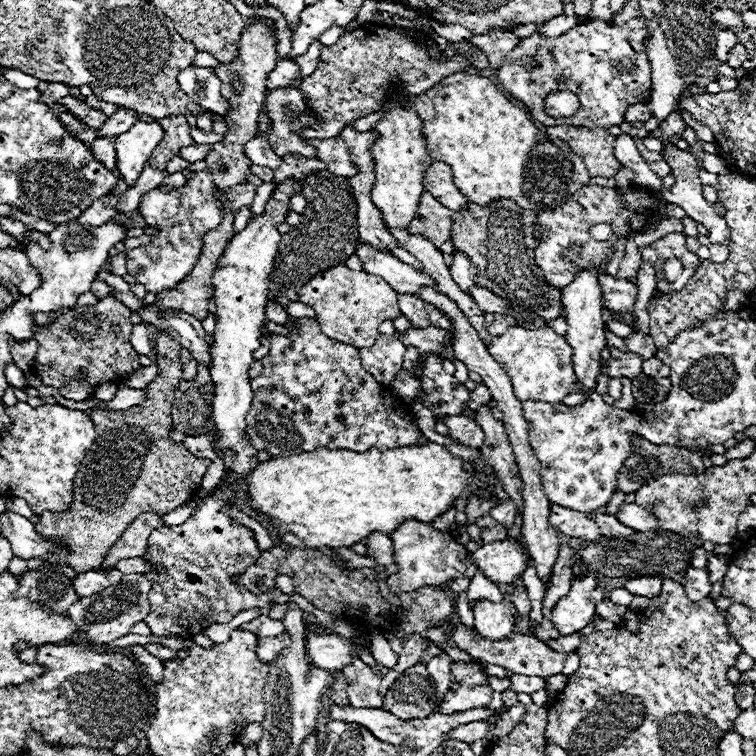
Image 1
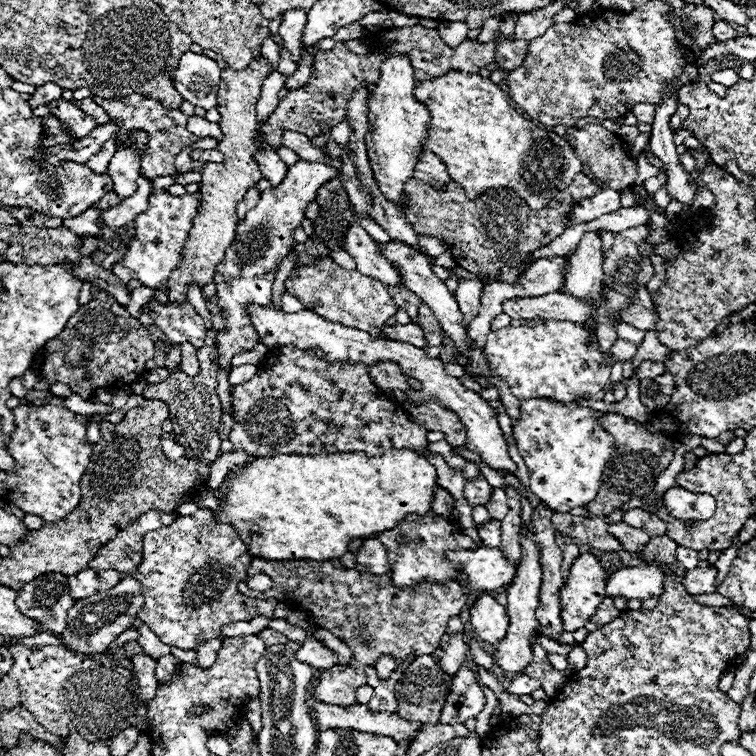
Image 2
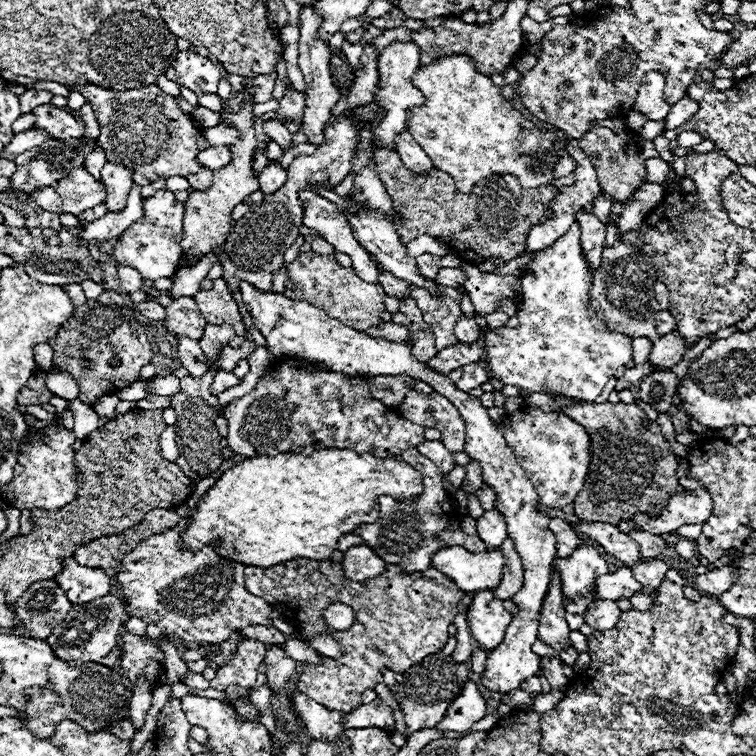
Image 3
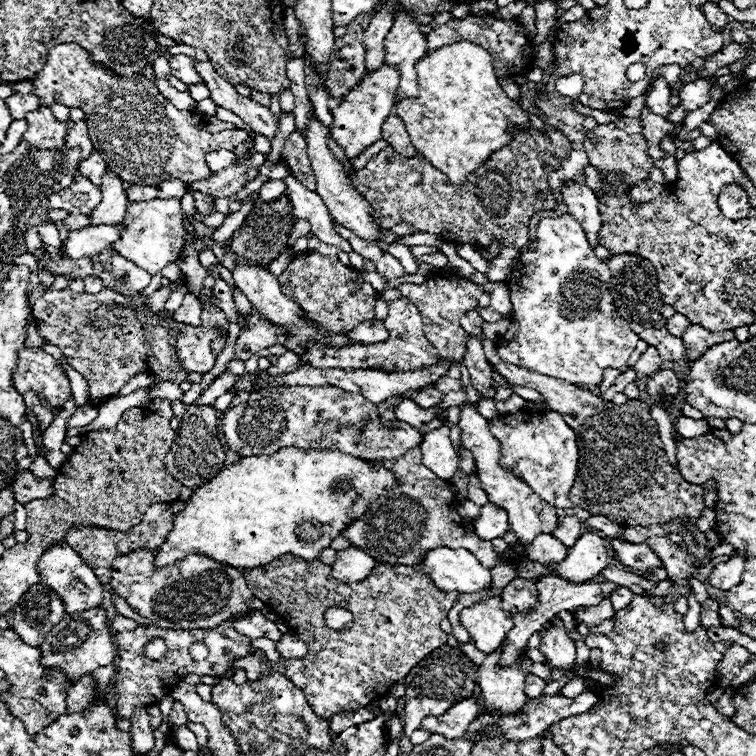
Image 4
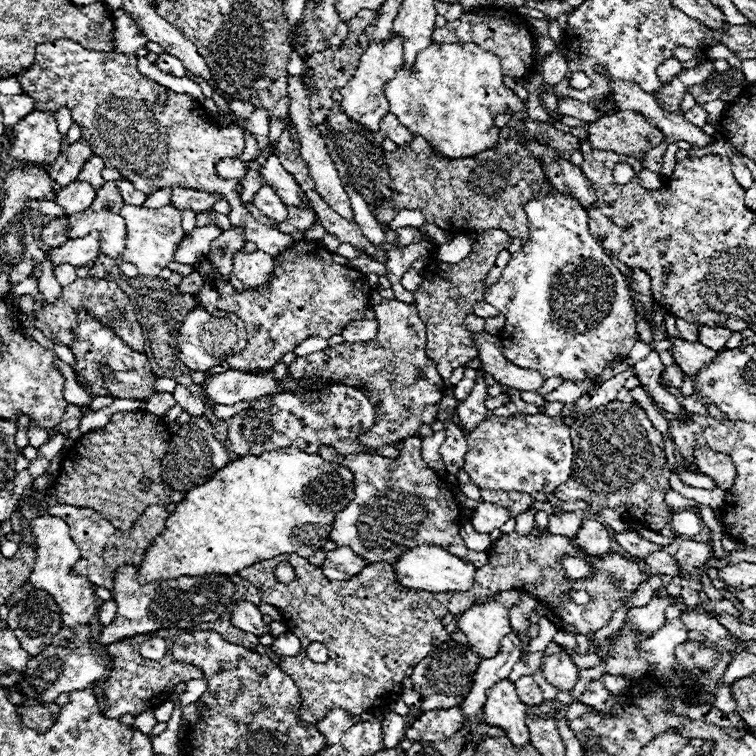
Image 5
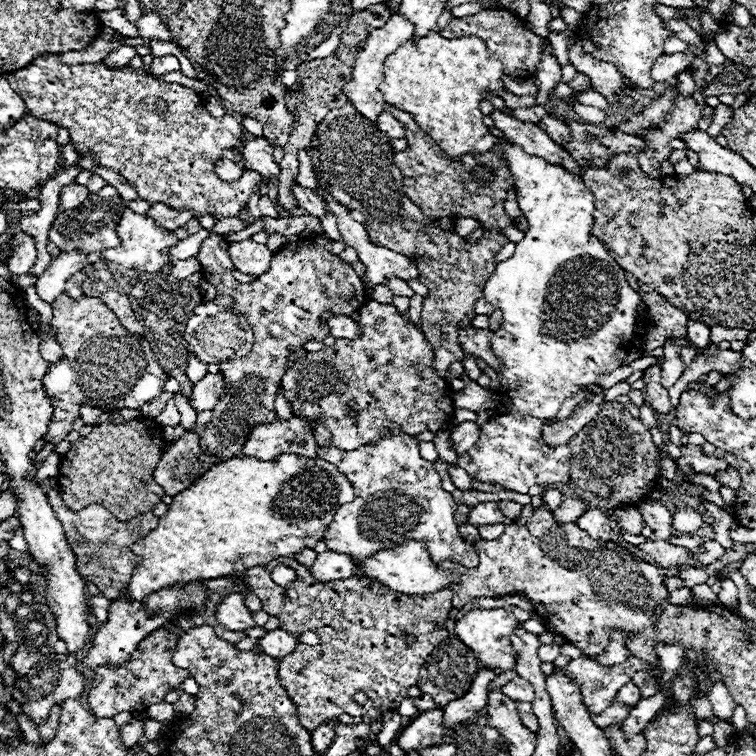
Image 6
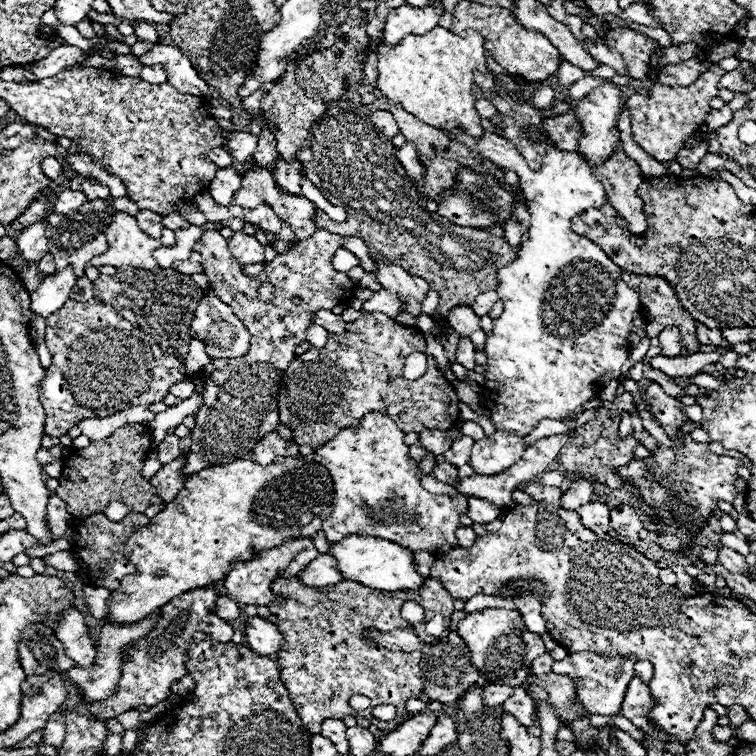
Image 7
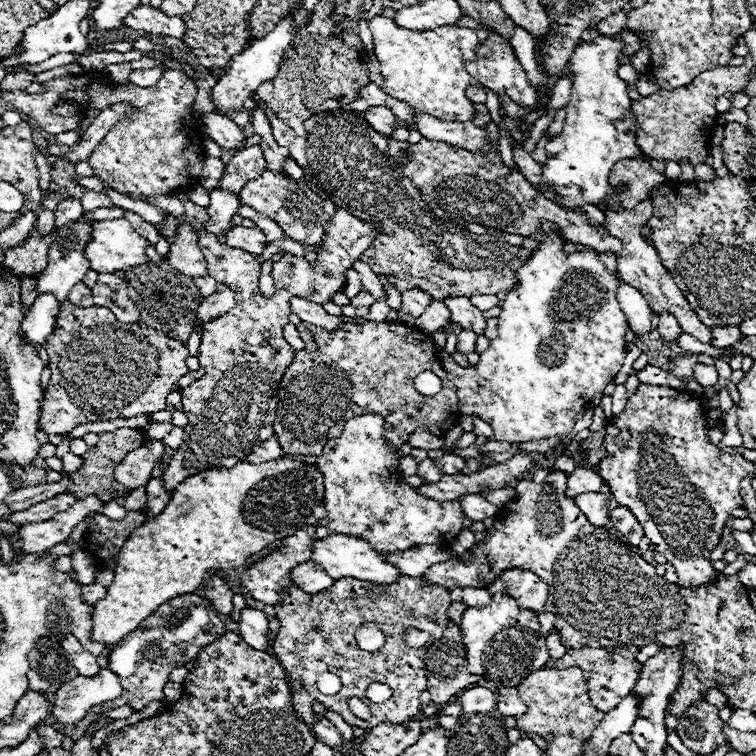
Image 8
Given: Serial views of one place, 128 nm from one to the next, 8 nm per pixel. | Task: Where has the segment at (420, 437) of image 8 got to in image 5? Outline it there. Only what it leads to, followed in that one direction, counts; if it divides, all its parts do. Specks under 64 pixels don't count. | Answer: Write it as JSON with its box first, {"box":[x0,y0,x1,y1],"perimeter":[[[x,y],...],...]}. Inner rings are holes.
{"box":[440,424,468,468],"perimeter":[[[456,424],[446,426],[446,440],[440,446],[440,456],[446,464],[454,464],[456,468],[462,468],[464,464],[464,456],[466,456],[468,444],[466,444],[466,436],[460,432],[460,428]]]}

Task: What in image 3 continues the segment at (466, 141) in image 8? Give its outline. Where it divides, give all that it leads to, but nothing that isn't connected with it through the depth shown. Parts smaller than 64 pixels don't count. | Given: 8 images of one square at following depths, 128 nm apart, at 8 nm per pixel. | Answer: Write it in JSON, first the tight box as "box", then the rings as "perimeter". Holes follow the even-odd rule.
{"box":[486,222,632,402],"perimeter":[[[578,222],[560,236],[552,246],[538,252],[528,264],[526,272],[520,278],[520,310],[516,312],[520,324],[516,328],[490,329],[486,337],[486,356],[490,360],[490,370],[504,384],[518,386],[526,396],[532,392],[560,392],[570,398],[580,398],[592,402],[606,382],[614,376],[620,366],[626,366],[632,360],[632,340],[618,332],[610,332],[606,322],[600,320],[590,308],[590,288],[594,272],[580,246],[580,228]]]}

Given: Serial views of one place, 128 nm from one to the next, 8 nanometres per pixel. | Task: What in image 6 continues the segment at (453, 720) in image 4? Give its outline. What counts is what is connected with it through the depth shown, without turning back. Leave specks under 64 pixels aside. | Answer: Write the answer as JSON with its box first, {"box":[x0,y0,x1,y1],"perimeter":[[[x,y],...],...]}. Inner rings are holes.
{"box":[396,708,444,752],"perimeter":[[[440,708],[430,710],[430,712],[422,712],[420,716],[416,716],[416,718],[400,732],[400,736],[396,738],[396,744],[398,744],[404,752],[440,744],[440,740],[444,738],[442,716],[444,716],[444,712],[442,712]]]}

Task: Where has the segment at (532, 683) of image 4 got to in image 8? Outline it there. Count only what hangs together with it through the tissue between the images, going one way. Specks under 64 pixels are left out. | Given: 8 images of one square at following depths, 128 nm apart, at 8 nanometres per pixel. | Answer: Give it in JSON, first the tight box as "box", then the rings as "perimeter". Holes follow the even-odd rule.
{"box":[458,686,496,714],"perimeter":[[[474,686],[468,688],[458,696],[458,704],[462,706],[464,714],[480,714],[480,712],[490,712],[496,708],[496,694],[488,688]]]}

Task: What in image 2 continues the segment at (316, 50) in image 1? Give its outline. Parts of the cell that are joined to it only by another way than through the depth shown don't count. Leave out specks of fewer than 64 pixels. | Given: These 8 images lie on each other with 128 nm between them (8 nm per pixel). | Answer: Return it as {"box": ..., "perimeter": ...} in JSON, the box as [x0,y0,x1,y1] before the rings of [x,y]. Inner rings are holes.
{"box":[284,54,314,90],"perimeter":[[[304,54],[298,70],[296,70],[290,78],[286,78],[284,88],[286,88],[286,90],[298,90],[298,88],[308,86],[310,76],[312,76],[312,64],[314,64],[314,58],[312,58],[310,54]]]}

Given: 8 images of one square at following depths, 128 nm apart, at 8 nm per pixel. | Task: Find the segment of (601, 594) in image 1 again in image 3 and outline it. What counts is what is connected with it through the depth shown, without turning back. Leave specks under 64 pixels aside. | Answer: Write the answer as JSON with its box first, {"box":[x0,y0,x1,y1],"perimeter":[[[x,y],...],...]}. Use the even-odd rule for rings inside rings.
{"box":[552,544,608,630],"perimeter":[[[582,544],[580,548],[576,548],[568,558],[554,558],[552,568],[558,570],[560,578],[562,578],[562,592],[566,596],[565,619],[570,626],[570,630],[578,630],[584,624],[584,610],[588,608],[588,604],[592,602],[592,592],[594,592],[594,580],[602,574],[608,574],[608,566],[606,560],[602,558],[602,554],[594,548],[594,546],[586,546]]]}

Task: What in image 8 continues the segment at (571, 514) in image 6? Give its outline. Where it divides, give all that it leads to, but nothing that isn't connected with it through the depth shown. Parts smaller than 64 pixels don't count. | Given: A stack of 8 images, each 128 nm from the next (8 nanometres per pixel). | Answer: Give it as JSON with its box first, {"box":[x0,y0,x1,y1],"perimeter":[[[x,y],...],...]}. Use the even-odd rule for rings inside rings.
{"box":[566,464,602,496],"perimeter":[[[578,464],[574,468],[574,472],[568,476],[568,490],[566,490],[566,496],[578,496],[582,492],[598,492],[600,486],[602,486],[602,476],[598,472],[592,470],[590,464],[582,466]]]}

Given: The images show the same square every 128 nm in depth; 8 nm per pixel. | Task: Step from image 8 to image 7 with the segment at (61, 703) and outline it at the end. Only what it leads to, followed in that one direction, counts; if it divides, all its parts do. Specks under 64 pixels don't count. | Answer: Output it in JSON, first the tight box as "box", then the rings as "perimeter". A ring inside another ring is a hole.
{"box":[68,612,158,704],"perimeter":[[[152,612],[148,616],[148,620],[140,620],[138,624],[132,626],[112,626],[110,622],[106,622],[100,630],[100,638],[98,638],[98,648],[96,648],[96,658],[94,664],[90,668],[72,668],[68,672],[68,682],[72,682],[84,698],[84,704],[90,702],[102,702],[106,700],[110,694],[114,694],[118,682],[120,682],[120,658],[122,658],[122,648],[134,644],[136,640],[140,640],[140,636],[146,636],[146,632],[150,632],[150,626],[154,626],[154,620],[158,620],[158,612]]]}

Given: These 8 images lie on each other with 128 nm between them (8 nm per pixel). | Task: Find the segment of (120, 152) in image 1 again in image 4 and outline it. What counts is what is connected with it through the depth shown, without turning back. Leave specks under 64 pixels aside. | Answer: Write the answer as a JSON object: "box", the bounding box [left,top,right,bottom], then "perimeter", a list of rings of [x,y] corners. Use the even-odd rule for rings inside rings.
{"box":[88,174,128,226],"perimeter":[[[104,174],[100,190],[102,190],[102,202],[88,216],[90,226],[96,226],[96,224],[108,224],[108,226],[122,224],[128,198],[126,198],[126,192],[122,188],[120,178],[112,176],[112,174]]]}

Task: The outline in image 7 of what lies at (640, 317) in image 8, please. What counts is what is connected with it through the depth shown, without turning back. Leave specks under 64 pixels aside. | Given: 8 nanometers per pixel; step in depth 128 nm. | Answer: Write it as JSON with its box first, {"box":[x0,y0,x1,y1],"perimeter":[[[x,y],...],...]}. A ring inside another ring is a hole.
{"box":[621,336,650,375],"perimeter":[[[644,336],[640,342],[640,345],[636,347],[636,349],[631,349],[628,354],[627,361],[623,364],[621,375],[627,375],[629,369],[637,362],[642,361],[645,357],[650,346],[650,338],[648,336]]]}

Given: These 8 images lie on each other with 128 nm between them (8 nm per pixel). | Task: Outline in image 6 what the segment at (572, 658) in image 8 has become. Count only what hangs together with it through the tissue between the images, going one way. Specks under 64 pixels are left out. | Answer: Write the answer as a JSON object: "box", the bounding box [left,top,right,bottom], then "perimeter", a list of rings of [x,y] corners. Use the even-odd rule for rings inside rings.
{"box":[562,656,644,714],"perimeter":[[[630,656],[622,664],[602,666],[592,658],[576,658],[570,660],[562,672],[572,678],[582,694],[582,702],[588,706],[592,714],[604,712],[616,698],[618,690],[632,680],[632,674],[640,670],[644,662],[636,656]]]}

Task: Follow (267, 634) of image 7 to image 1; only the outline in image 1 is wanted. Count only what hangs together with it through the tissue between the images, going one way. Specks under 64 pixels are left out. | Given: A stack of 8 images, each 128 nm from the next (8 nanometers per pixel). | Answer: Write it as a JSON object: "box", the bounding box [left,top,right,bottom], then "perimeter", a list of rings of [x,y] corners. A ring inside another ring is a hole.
{"box":[306,634,354,672],"perimeter":[[[308,634],[306,636],[306,658],[328,672],[342,670],[350,658],[354,656],[350,648],[350,640],[342,636],[328,636],[328,634]]]}

